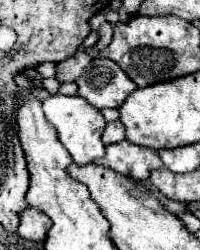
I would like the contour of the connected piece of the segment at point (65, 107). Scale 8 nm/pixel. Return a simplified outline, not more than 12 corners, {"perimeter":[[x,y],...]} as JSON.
{"perimeter":[[79,95],[43,101],[77,165],[105,155],[107,121]]}

